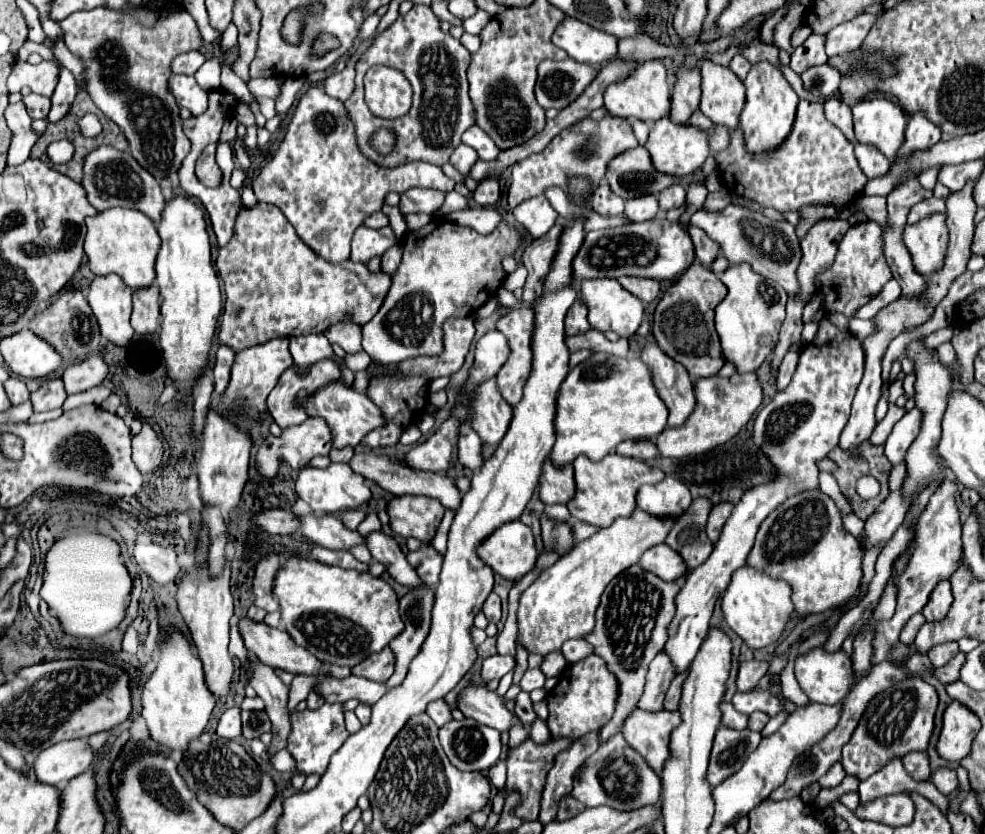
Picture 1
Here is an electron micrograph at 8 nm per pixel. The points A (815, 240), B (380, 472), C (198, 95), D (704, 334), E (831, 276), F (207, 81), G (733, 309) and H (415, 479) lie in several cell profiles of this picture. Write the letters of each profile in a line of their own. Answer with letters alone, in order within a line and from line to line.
A
B H
C
D
E
F
G

